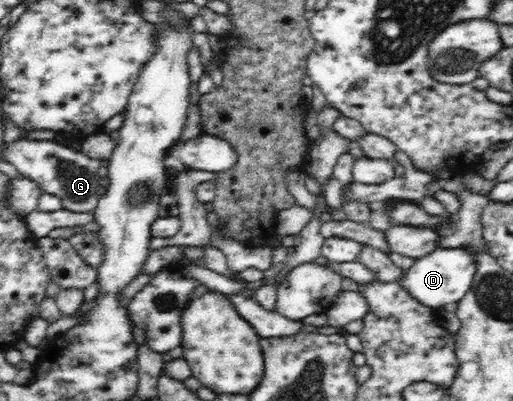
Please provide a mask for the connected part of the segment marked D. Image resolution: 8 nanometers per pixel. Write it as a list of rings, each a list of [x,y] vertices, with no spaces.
[[[441,248],[416,259],[405,271],[398,286],[404,287],[419,303],[441,310],[451,304],[457,304],[472,287],[476,275],[476,259],[464,248]]]

